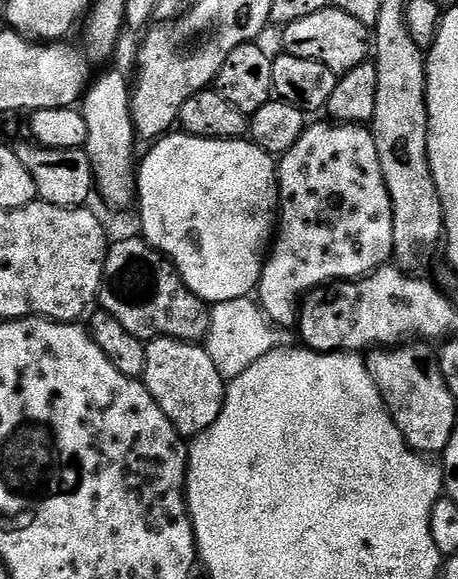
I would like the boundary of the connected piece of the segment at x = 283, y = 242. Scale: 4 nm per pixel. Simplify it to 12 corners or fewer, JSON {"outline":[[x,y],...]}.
{"outline":[[309,123],[278,160],[254,293],[276,326],[393,259],[362,124]]}

